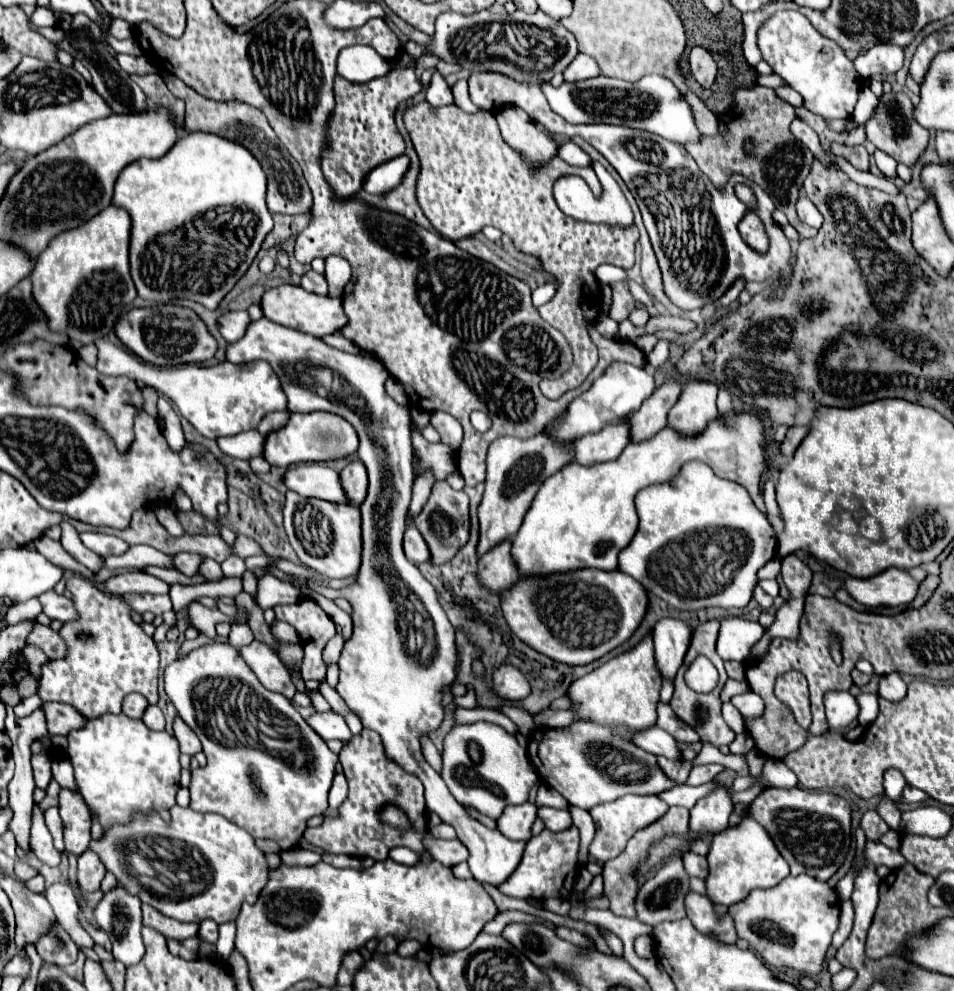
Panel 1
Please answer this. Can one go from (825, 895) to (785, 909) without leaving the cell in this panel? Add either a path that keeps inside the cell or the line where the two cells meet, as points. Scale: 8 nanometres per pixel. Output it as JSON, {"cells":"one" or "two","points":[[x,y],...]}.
{"cells":"one","points":[[806,911]]}

